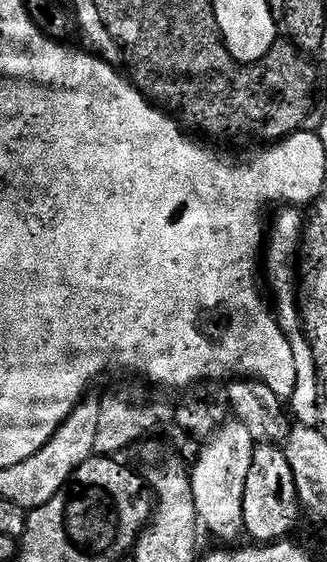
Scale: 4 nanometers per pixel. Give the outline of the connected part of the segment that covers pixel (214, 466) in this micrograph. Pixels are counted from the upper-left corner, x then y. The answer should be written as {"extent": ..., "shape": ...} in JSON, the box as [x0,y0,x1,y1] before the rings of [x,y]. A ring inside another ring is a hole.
{"extent":[191,418,256,538],"shape":[[[237,418],[221,423],[207,439],[196,464],[191,467],[192,491],[195,498],[196,522],[201,531],[218,538],[232,538],[244,524],[246,477],[253,463],[256,439]]]}

